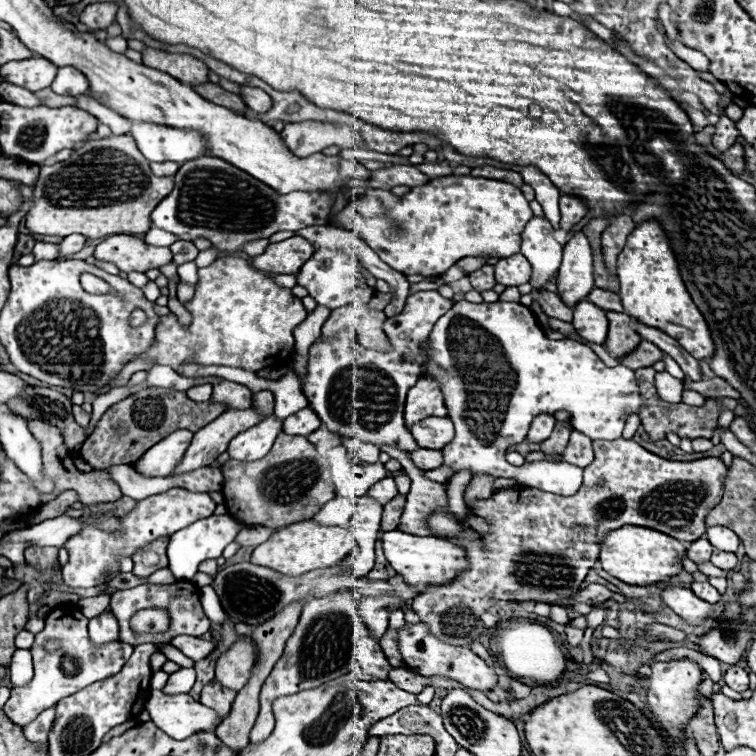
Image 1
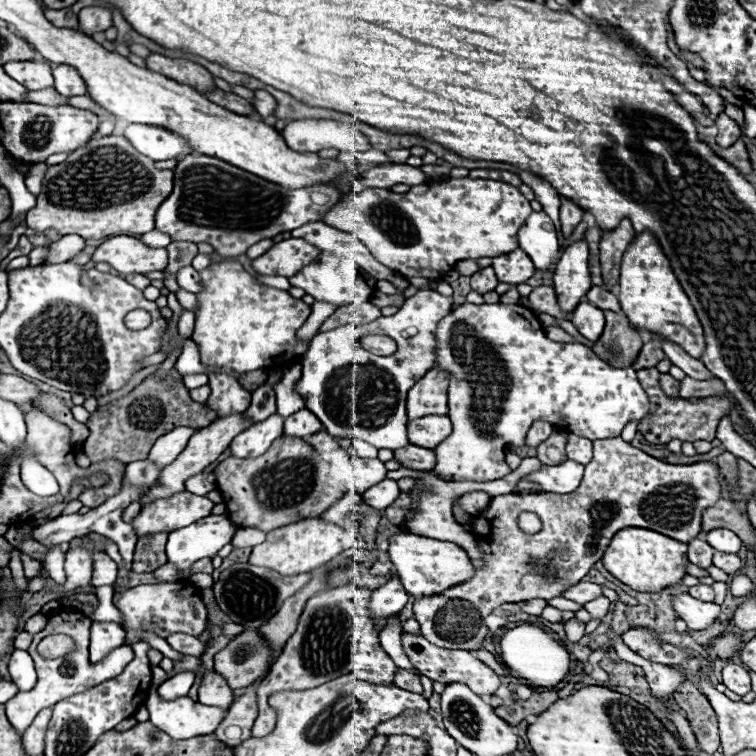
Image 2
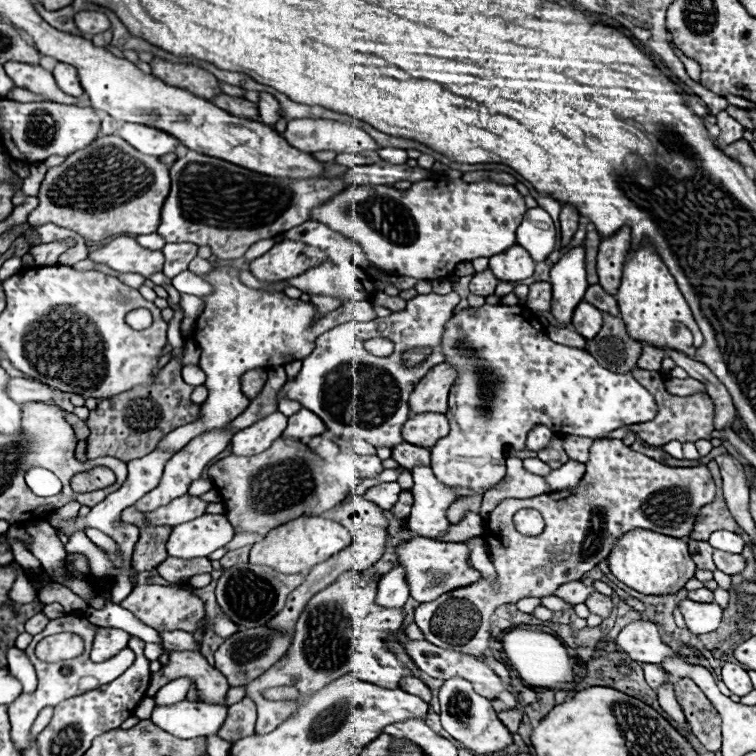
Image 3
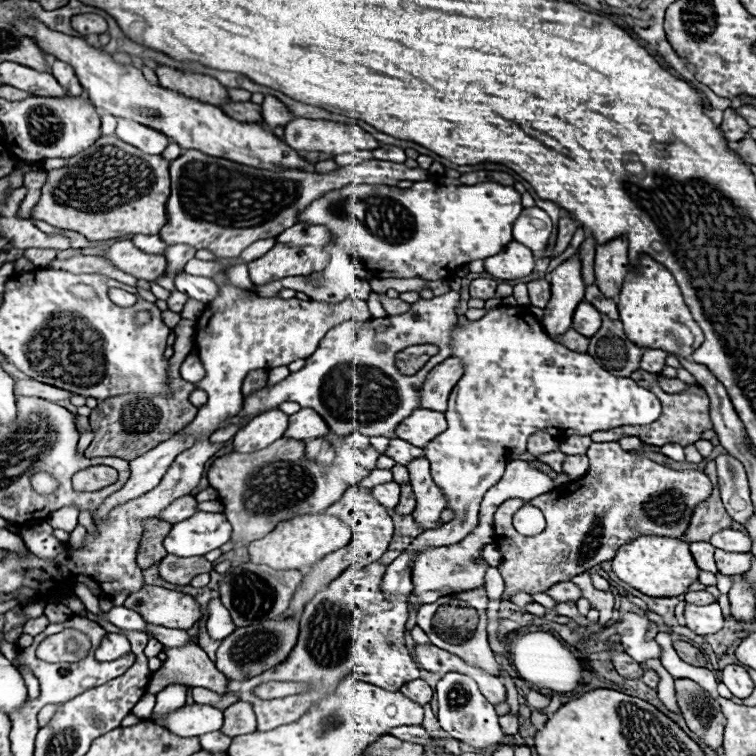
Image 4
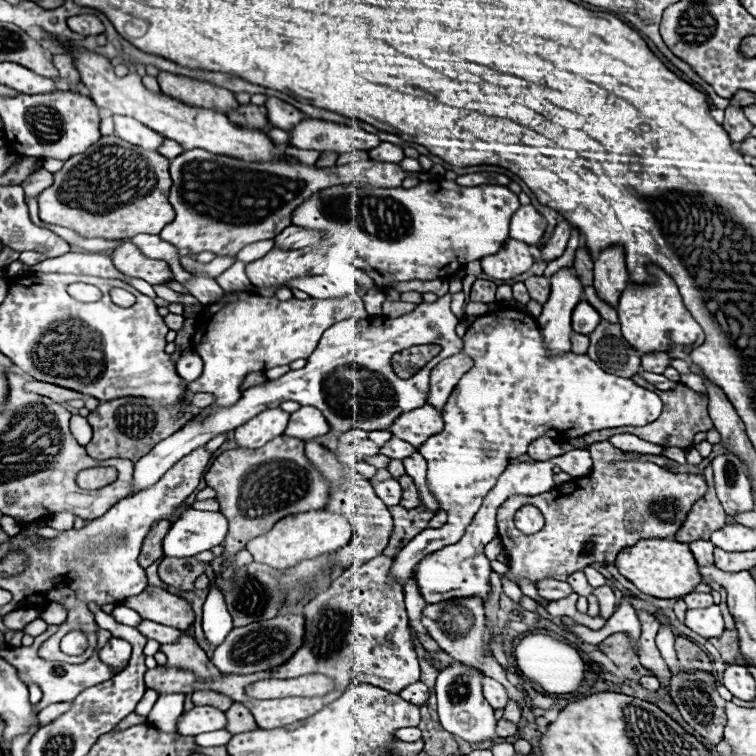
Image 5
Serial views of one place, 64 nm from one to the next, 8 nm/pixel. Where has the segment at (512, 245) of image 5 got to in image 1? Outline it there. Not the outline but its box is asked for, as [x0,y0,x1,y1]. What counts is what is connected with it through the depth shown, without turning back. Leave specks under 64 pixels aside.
[496,254,530,288]

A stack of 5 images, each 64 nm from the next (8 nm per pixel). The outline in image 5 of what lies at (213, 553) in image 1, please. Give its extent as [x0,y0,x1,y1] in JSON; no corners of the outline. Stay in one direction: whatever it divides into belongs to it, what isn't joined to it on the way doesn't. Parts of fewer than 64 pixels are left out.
[164,508,228,558]

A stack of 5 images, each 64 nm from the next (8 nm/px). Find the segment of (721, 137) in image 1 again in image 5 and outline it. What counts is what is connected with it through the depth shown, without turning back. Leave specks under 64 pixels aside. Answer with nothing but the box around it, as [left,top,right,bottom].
[722,104,752,142]

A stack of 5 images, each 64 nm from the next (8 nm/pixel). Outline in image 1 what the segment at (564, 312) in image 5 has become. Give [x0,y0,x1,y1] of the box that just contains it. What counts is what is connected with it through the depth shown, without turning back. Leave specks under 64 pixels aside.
[558,232,594,306]

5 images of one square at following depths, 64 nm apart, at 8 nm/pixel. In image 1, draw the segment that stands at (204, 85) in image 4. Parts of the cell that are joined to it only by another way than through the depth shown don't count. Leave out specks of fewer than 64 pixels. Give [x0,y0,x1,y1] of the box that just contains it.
[142,48,208,84]

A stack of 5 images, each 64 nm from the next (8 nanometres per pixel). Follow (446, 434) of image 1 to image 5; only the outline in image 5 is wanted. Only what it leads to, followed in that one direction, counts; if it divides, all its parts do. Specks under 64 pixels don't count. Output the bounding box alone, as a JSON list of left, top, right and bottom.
[390,406,444,448]

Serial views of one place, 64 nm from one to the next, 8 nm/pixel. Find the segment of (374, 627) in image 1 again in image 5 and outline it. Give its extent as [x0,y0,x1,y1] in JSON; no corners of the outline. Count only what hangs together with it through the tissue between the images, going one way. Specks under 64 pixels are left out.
[388,308,662,588]

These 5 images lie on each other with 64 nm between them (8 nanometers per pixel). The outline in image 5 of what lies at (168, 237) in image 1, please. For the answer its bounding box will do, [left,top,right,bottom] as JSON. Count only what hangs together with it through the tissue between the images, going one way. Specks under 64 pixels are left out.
[130,234,192,283]

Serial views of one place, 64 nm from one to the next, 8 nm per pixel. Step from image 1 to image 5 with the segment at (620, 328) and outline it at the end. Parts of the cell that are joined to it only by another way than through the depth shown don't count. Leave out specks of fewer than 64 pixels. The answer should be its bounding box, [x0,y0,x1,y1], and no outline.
[586,322,640,378]

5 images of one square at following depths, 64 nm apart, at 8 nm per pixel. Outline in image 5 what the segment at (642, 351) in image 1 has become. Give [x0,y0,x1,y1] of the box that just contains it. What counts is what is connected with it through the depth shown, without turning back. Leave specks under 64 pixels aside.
[642,352,670,374]

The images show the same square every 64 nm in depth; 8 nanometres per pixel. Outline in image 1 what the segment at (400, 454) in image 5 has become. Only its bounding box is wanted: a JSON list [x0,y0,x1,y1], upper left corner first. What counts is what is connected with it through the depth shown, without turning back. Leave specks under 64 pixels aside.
[412,448,444,470]

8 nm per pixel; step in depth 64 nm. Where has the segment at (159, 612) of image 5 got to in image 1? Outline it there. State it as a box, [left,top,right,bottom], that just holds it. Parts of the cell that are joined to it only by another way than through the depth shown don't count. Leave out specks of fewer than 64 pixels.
[110,580,210,644]

